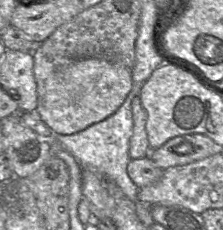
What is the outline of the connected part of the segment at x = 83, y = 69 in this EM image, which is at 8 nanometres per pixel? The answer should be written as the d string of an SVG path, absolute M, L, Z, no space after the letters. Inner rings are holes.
M38 46L32 52L37 89L36 111L54 134L70 135L113 114L132 88L131 69L98 58L49 58Z

